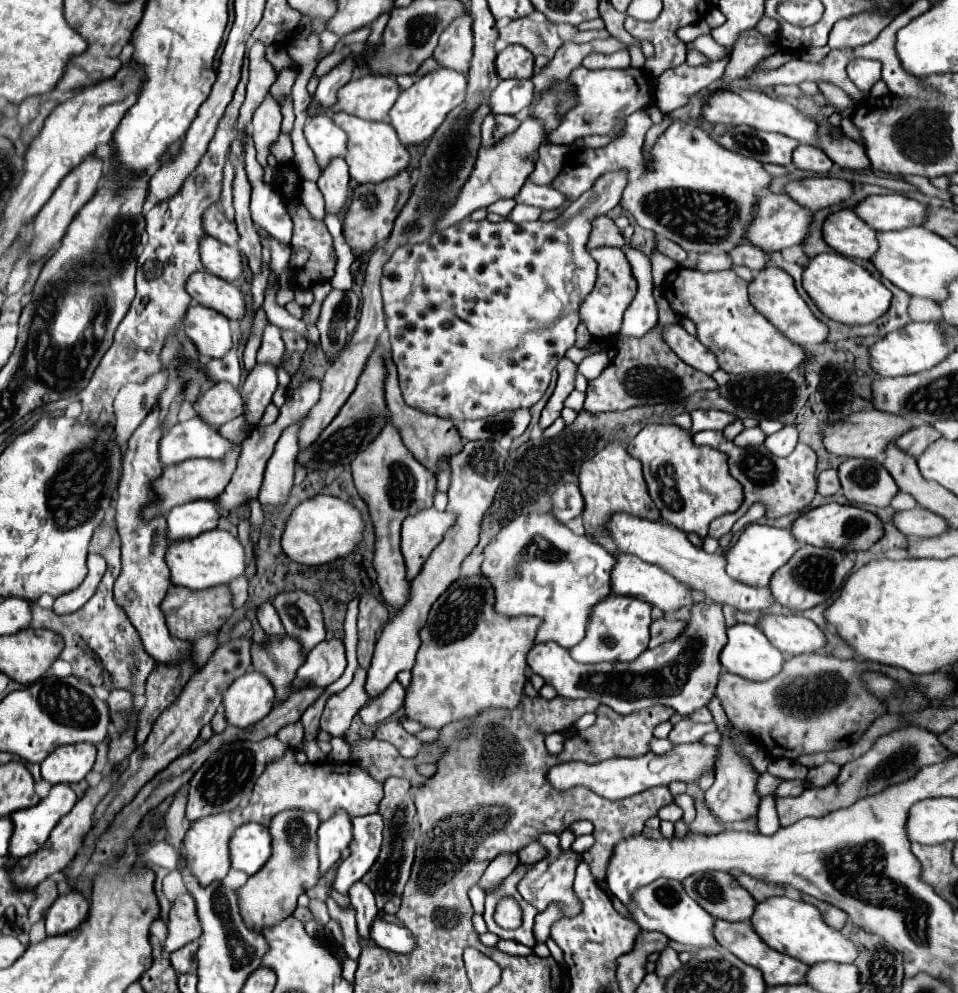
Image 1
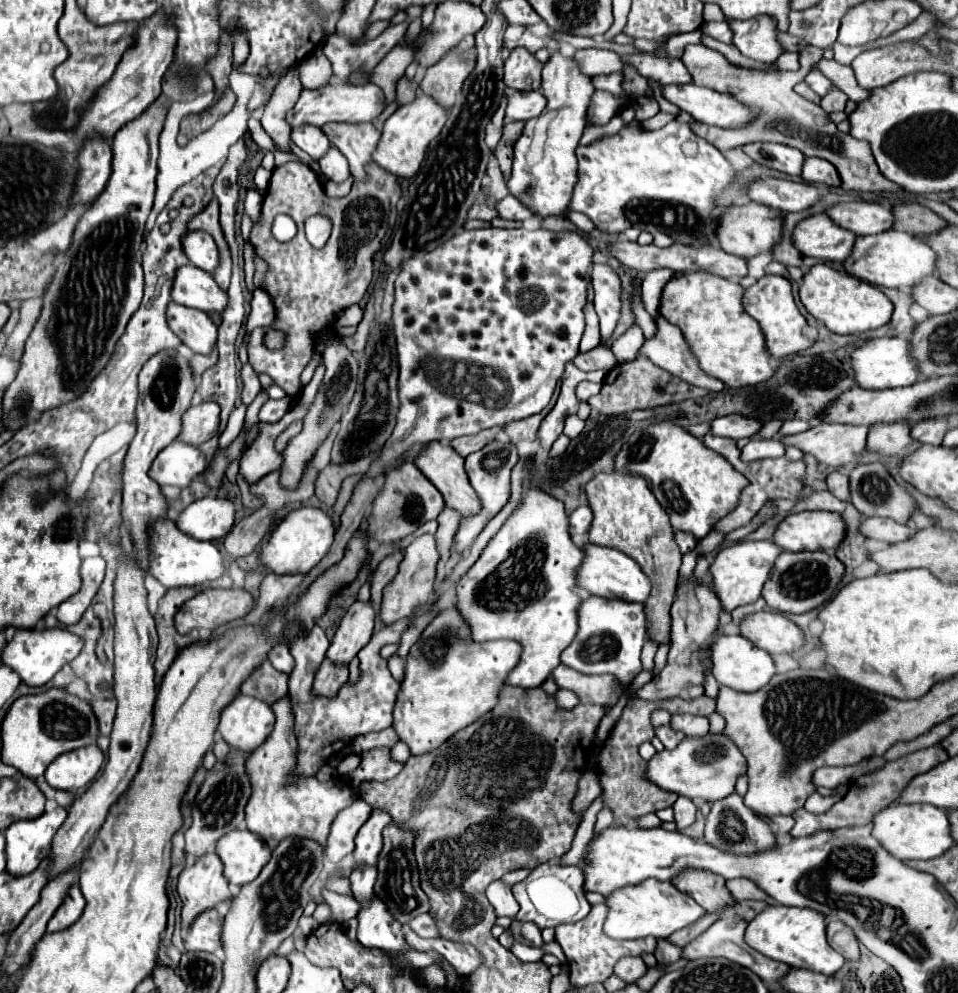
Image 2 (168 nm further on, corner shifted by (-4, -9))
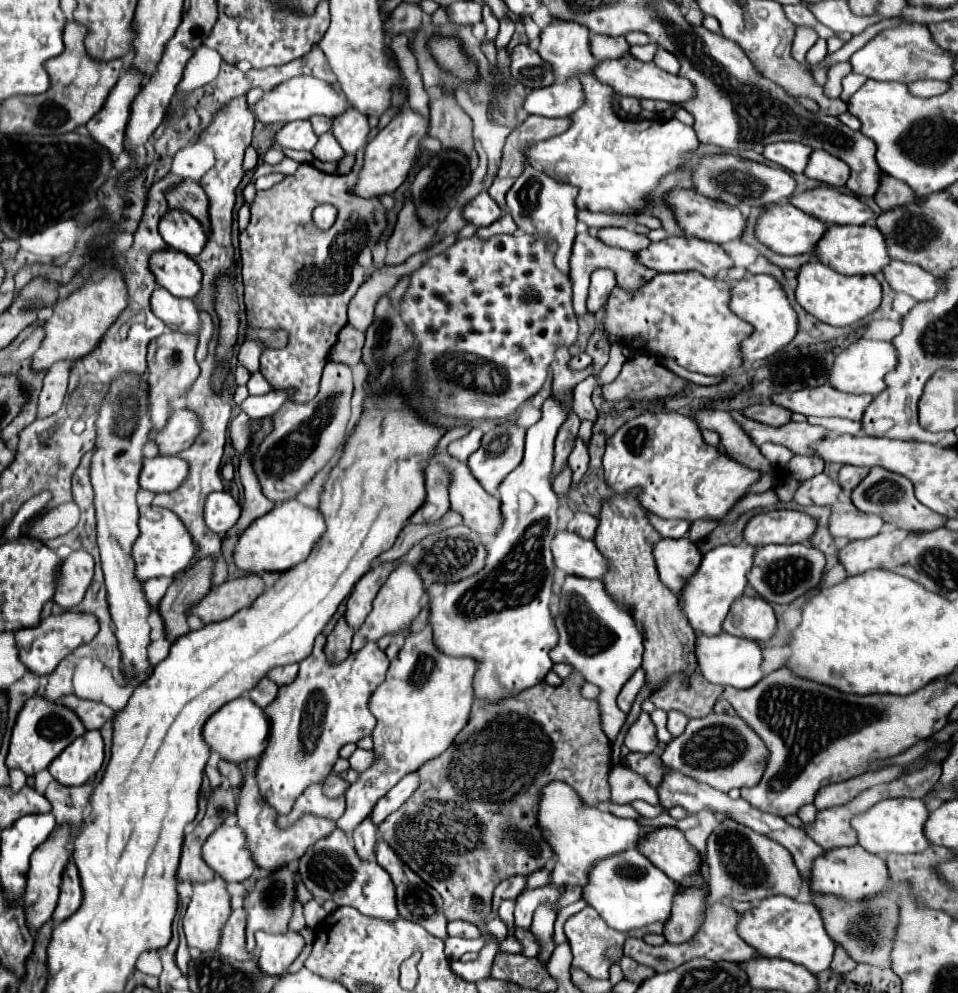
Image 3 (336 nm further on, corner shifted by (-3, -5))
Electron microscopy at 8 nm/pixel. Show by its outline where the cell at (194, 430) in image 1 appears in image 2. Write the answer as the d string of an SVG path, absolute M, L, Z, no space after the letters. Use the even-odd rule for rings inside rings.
M172 441L166 449L158 453L150 467L150 477L160 485L188 487L190 481L206 469L206 457L194 445Z

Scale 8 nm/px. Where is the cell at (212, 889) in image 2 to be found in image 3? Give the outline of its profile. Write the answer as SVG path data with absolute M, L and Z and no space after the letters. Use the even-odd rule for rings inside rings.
M213 877L213 881L193 883L193 895L183 917L183 933L187 945L213 951L219 945L219 929L231 913L231 895L227 891L227 881Z

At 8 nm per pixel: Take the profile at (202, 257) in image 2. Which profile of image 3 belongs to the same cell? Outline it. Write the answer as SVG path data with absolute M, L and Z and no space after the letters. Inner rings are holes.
M167 211L159 223L159 233L171 249L189 257L197 257L207 243L201 223L183 211Z

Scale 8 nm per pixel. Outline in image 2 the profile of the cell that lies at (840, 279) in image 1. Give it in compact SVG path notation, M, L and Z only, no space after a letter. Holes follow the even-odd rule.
M824 263L810 267L810 271L804 275L800 285L800 301L814 319L822 321L838 335L858 335L870 329L878 329L890 321L894 311L894 305L878 287L840 273Z

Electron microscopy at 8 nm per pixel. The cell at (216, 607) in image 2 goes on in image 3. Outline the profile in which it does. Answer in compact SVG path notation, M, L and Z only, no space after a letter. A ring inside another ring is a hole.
M243 575L239 579L227 581L229 585L211 587L211 591L191 607L191 615L199 617L203 623L223 621L243 607L249 607L265 591L265 583L259 575Z

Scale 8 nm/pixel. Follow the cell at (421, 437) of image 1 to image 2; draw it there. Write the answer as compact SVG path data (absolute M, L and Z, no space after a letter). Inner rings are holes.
M434 441L416 455L414 463L440 489L446 507L458 511L462 517L480 513L482 503L468 481L464 459L452 447L444 447L442 443Z

